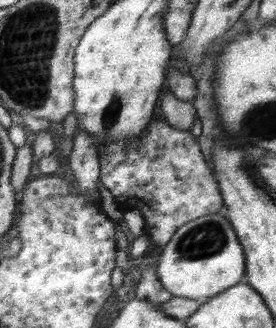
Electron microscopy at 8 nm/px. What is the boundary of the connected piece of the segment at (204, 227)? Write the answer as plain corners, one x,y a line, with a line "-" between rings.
216,213
203,215
178,229
172,241
163,246
156,273
164,289
174,296
203,301
236,285
244,277
244,267
244,251
233,224

